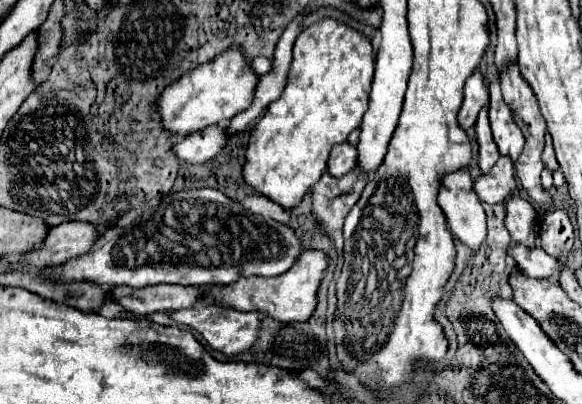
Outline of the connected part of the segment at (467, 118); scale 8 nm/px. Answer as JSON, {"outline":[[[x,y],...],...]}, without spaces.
{"outline":[[[476,69],[464,87],[464,103],[462,109],[458,113],[458,121],[464,129],[470,129],[476,123],[476,117],[480,113],[482,107],[486,107],[490,101],[490,89],[488,89],[488,81],[486,75]]]}

